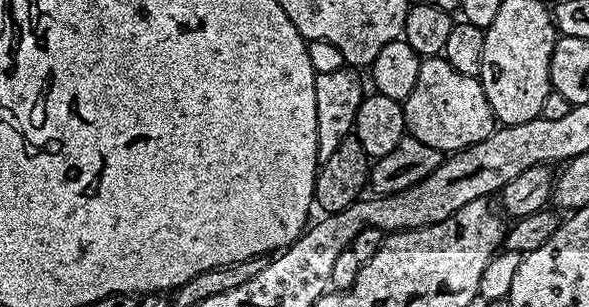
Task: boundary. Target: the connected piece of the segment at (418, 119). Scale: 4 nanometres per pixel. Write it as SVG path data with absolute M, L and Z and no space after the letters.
M427 57L420 62L417 85L413 85L413 93L402 100L402 105L403 121L410 138L444 153L477 145L497 127L483 84L474 75L457 73L442 57Z

